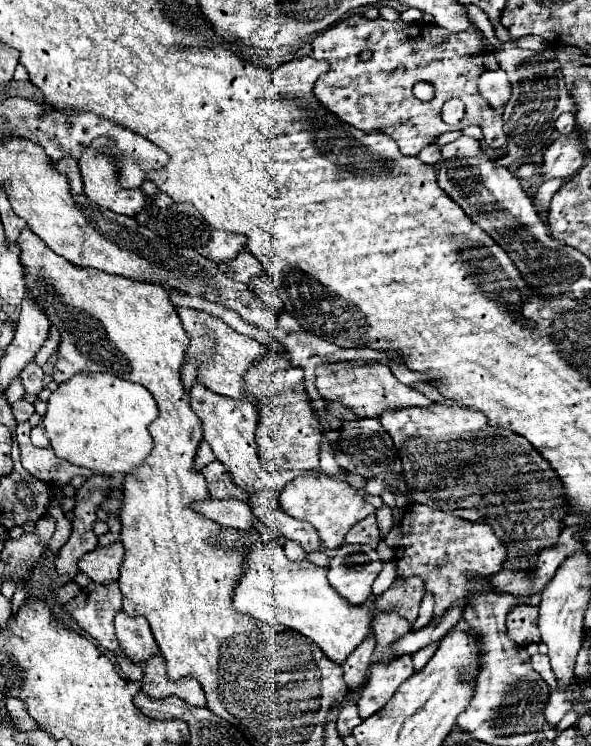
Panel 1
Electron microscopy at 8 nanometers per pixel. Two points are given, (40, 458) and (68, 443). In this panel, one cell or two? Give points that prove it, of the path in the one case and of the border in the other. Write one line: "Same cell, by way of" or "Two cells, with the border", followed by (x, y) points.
Two cells, with the border (50, 448), (57, 457), (66, 459), (69, 463), (73, 463), (73, 465), (91, 469), (94, 474)

